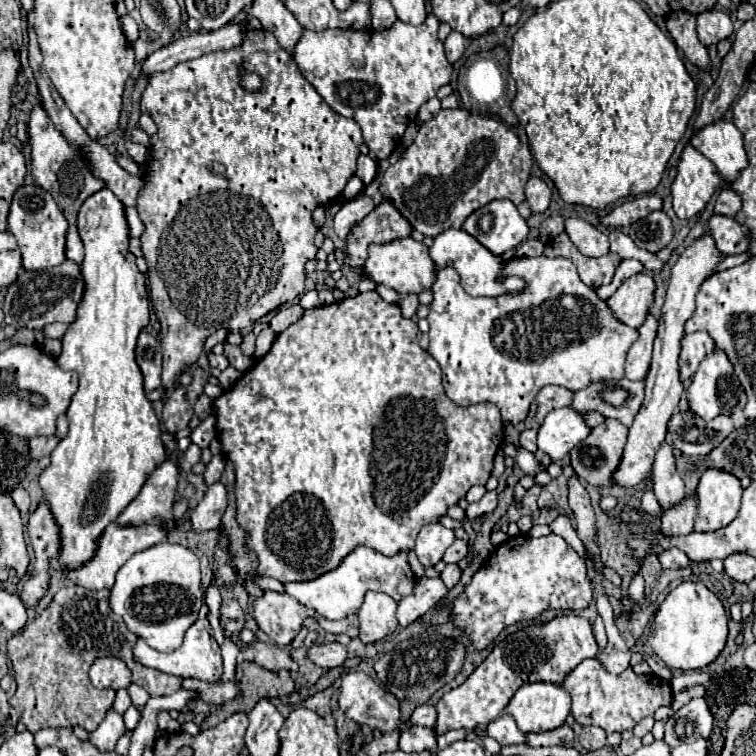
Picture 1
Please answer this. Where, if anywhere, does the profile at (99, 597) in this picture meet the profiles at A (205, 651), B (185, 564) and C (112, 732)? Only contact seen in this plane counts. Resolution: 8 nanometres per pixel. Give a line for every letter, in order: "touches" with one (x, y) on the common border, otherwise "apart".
A: touches (149, 667)
B: touches (119, 615)
C: touches (100, 722)

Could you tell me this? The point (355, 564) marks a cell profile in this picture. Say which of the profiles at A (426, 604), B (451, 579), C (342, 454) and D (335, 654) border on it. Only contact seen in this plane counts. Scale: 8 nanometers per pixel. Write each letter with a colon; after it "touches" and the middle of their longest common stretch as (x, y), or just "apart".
A: touches (411, 593)
B: apart
C: touches (344, 558)
D: apart

